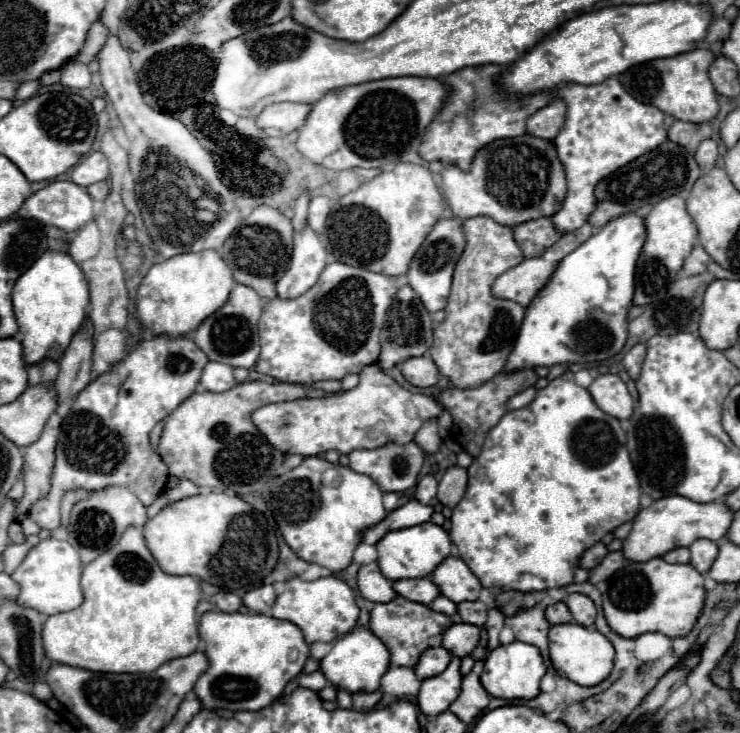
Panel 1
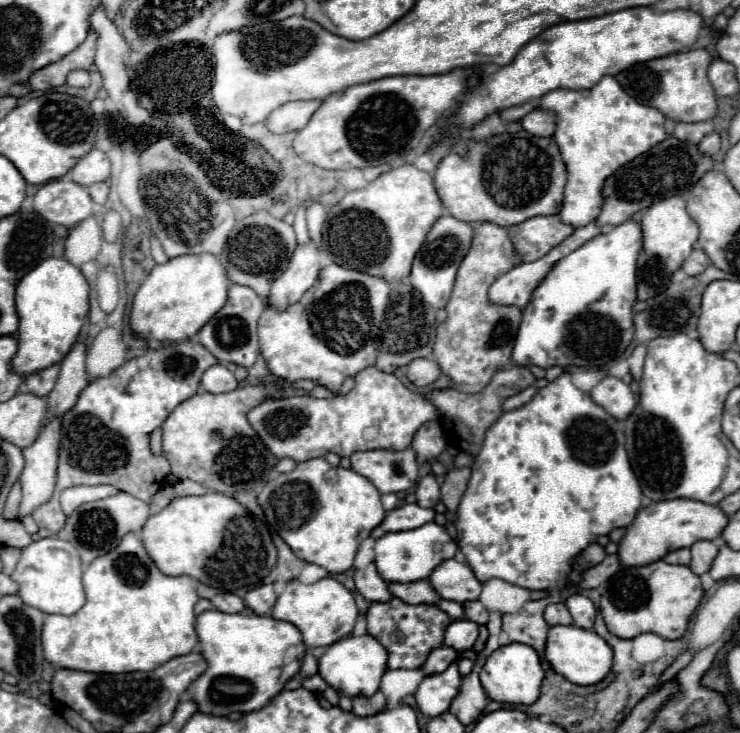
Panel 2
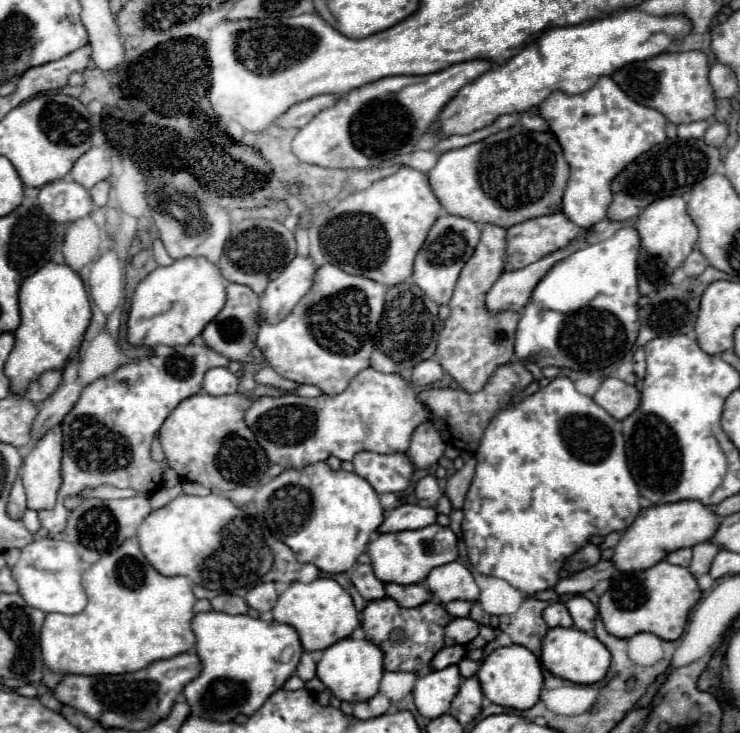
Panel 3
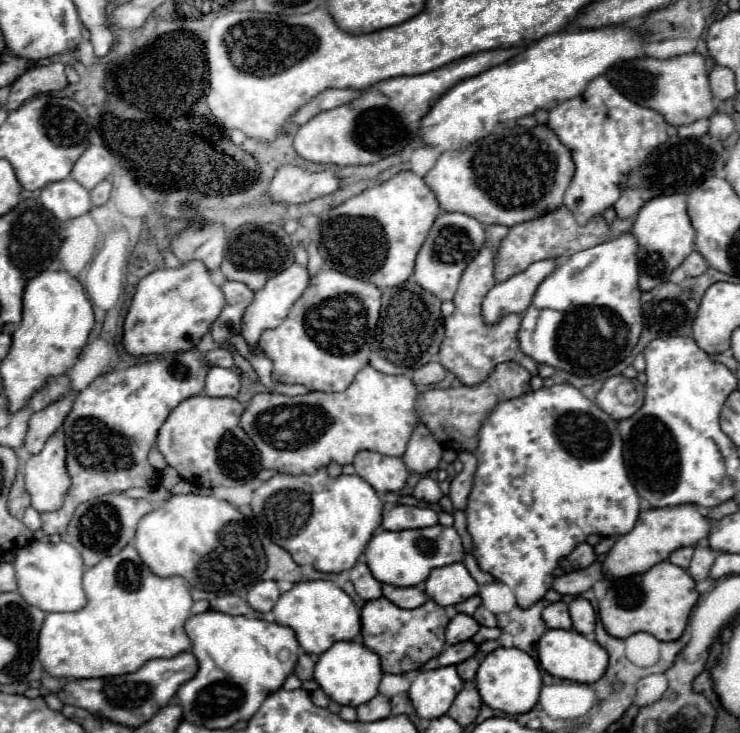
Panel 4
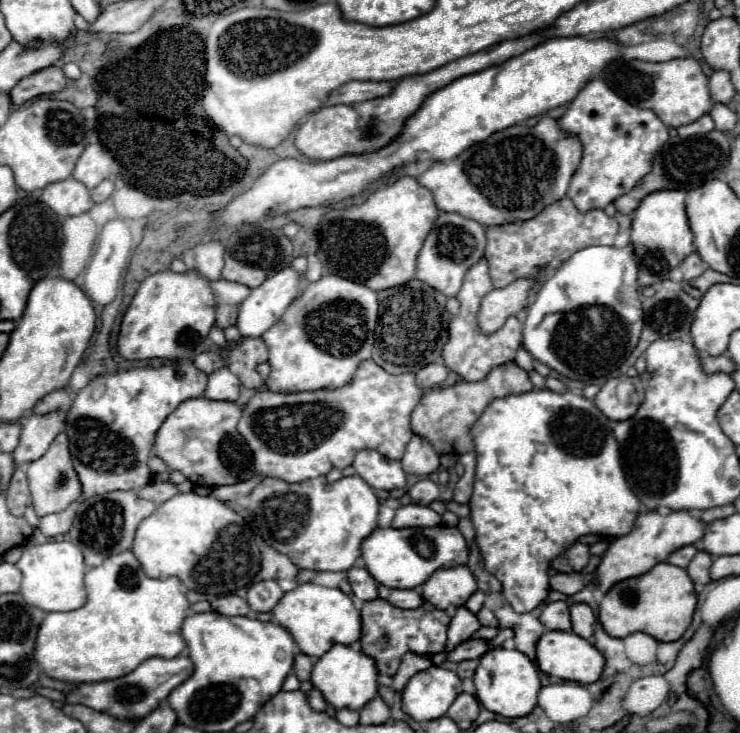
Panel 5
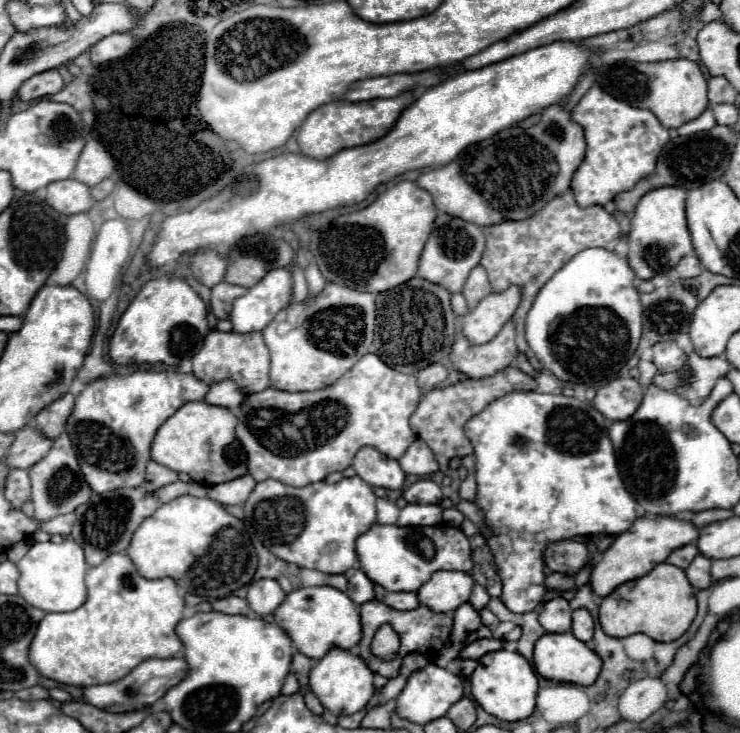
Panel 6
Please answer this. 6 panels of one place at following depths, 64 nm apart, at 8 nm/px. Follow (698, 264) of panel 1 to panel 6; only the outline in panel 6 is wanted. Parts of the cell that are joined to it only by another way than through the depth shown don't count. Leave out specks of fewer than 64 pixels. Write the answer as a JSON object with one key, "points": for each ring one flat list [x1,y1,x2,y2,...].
{"points":[[692,254,692,256,684,256,684,258,678,262,676,270,680,272,680,278,694,278,694,276,702,274,706,268,704,268,702,262,698,260,698,256]]}

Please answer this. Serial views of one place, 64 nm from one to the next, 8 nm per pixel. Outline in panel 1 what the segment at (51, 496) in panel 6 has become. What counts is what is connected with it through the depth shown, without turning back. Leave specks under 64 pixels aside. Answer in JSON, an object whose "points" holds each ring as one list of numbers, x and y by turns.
{"points":[[54,412,48,418,40,438,24,448,26,492,24,492,22,502,16,506,18,520,22,520,28,514,30,504,34,504,34,500,42,498,50,490,50,472,54,468,54,448,60,436,60,422,62,422,60,414]]}

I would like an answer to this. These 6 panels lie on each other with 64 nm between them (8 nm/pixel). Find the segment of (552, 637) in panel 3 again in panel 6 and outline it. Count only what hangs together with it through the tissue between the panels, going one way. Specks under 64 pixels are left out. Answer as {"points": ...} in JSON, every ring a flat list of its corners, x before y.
{"points":[[572,632,564,634,544,634,534,648,534,666,536,672,544,678,558,680,558,682,572,682,580,686,590,686,598,678,602,670,600,656,586,646,586,642,578,640]]}

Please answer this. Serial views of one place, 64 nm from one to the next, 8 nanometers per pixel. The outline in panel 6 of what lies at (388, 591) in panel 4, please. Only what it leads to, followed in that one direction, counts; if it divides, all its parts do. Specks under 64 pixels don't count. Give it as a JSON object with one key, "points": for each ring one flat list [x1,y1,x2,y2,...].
{"points":[[378,584,374,586,374,590,376,590,376,600,382,600,384,604,390,604,392,608,414,610,414,608,420,606,416,592,388,592]]}

